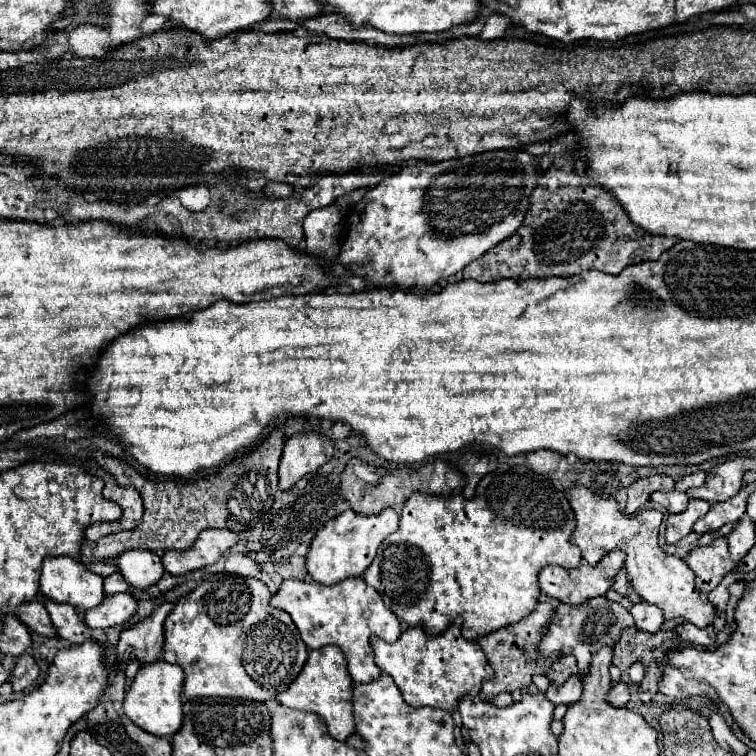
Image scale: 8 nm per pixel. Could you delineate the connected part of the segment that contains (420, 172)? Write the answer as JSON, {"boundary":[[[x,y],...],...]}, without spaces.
{"boundary":[[[511,148],[511,150],[491,150],[491,152],[481,152],[481,154],[473,154],[473,156],[467,156],[467,158],[459,158],[459,160],[447,160],[447,162],[413,162],[413,164],[401,168],[399,172],[387,176],[375,188],[369,188],[367,194],[363,196],[363,200],[357,204],[357,210],[349,214],[347,234],[345,234],[345,240],[343,240],[343,246],[341,246],[341,254],[339,254],[341,264],[343,266],[357,264],[363,270],[365,284],[371,286],[371,288],[395,286],[395,288],[403,288],[403,290],[409,290],[409,288],[429,290],[431,286],[439,284],[443,278],[449,280],[459,270],[463,270],[469,262],[481,258],[489,248],[493,248],[499,242],[503,242],[505,238],[509,238],[521,226],[523,216],[525,216],[525,212],[529,208],[529,194],[535,188],[539,176],[541,176],[539,158],[535,158],[535,156],[531,156],[531,154],[523,152],[523,150],[517,150],[517,148]]]}

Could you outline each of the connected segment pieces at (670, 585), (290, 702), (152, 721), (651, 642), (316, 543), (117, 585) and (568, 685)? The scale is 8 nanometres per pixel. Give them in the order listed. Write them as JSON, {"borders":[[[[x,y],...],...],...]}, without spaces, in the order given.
{"borders":[[[[573,486],[569,490],[569,502],[577,516],[577,528],[571,536],[571,542],[581,548],[583,558],[589,564],[597,564],[607,552],[619,548],[627,554],[625,568],[629,584],[645,602],[659,606],[667,620],[681,616],[699,628],[707,628],[713,622],[717,608],[713,602],[701,598],[701,592],[695,588],[693,570],[685,564],[685,560],[665,554],[659,548],[657,534],[663,520],[659,510],[641,510],[629,516],[619,510],[615,500],[603,500],[585,486]]],[[[325,646],[325,648],[309,652],[309,658],[307,658],[307,664],[303,666],[303,670],[291,682],[287,692],[281,692],[277,696],[277,700],[287,708],[315,712],[327,724],[329,734],[335,740],[345,742],[345,738],[351,736],[353,728],[355,728],[353,708],[351,708],[351,688],[353,688],[353,680],[347,672],[347,660],[345,660],[341,648]]],[[[157,660],[153,664],[139,668],[131,688],[125,694],[123,710],[145,732],[171,738],[175,736],[175,732],[179,732],[183,722],[181,694],[183,694],[183,670],[165,660]]],[[[625,628],[623,634],[621,634],[621,640],[617,642],[615,652],[613,652],[613,664],[621,672],[627,672],[633,662],[637,662],[637,660],[643,658],[643,652],[655,650],[663,642],[673,640],[675,636],[677,636],[675,630],[669,630],[669,632],[659,630],[655,634],[649,634],[649,632],[637,630],[637,628]]],[[[387,508],[375,516],[357,516],[353,510],[345,510],[335,520],[329,520],[313,538],[307,554],[309,576],[325,586],[337,584],[345,578],[361,578],[371,566],[379,544],[399,528],[397,524],[399,516],[393,508]]],[[[113,572],[111,576],[107,576],[107,578],[103,580],[103,586],[105,586],[105,594],[107,594],[107,596],[129,590],[129,584],[123,580],[121,572]]],[[[569,676],[565,684],[561,686],[555,686],[555,684],[549,684],[549,690],[547,690],[547,700],[553,702],[555,706],[559,704],[565,704],[565,706],[571,706],[575,704],[579,698],[581,698],[581,692],[583,692],[583,682],[581,682],[581,676]]]]}

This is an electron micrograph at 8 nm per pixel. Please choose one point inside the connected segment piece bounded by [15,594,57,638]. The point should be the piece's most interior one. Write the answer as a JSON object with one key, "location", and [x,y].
{"location":[35,615]}

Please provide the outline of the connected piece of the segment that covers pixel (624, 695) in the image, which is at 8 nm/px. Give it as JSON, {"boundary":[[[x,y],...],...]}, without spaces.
{"boundary":[[[617,682],[609,694],[607,694],[607,702],[609,704],[615,704],[615,706],[625,706],[629,702],[629,686],[625,682]]]}

